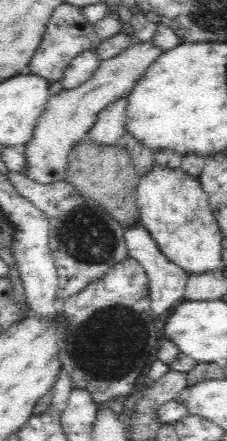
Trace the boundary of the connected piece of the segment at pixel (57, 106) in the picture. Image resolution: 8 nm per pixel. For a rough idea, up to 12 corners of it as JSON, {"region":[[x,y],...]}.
{"region":[[138,42],[51,94],[21,150],[31,181],[65,180],[98,113],[163,53]]}

